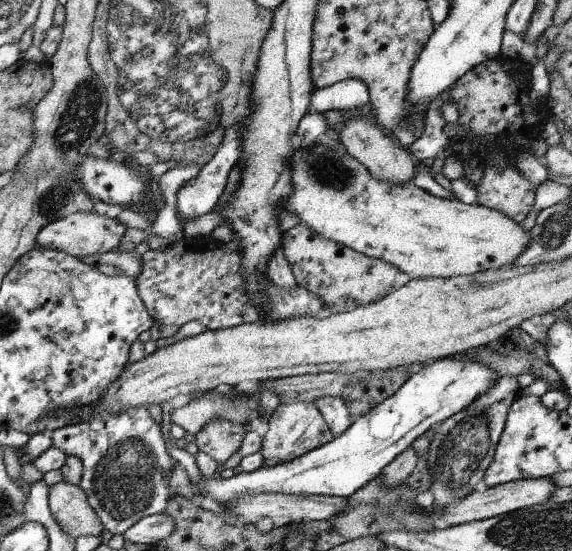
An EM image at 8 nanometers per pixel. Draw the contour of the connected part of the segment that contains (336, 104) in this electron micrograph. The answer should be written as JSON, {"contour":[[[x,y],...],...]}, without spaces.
{"contour":[[[344,79],[331,86],[314,89],[310,97],[311,111],[324,113],[330,110],[362,109],[369,102],[366,86],[360,80]]]}

